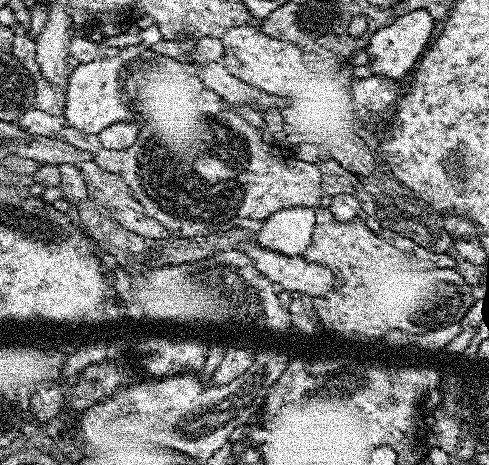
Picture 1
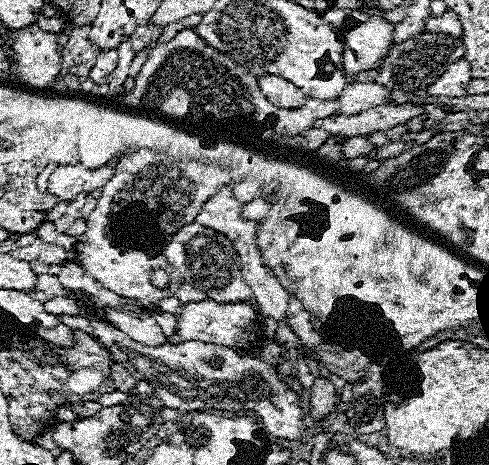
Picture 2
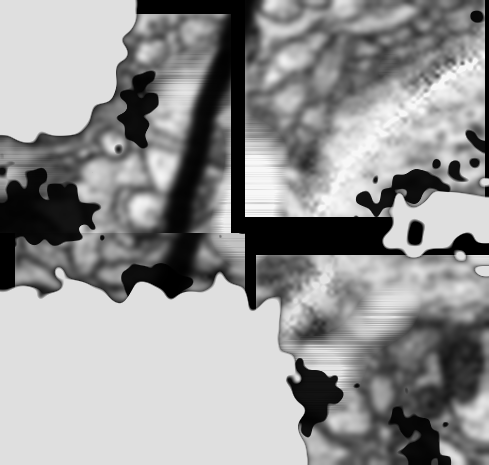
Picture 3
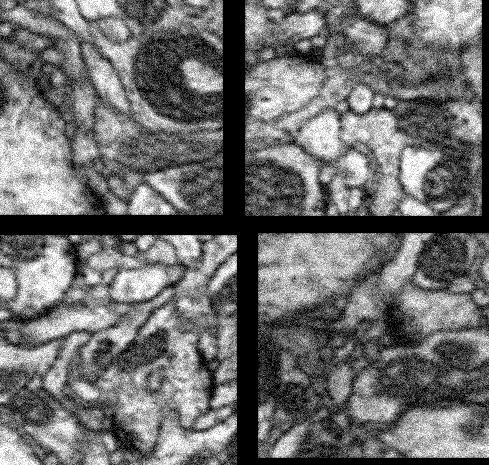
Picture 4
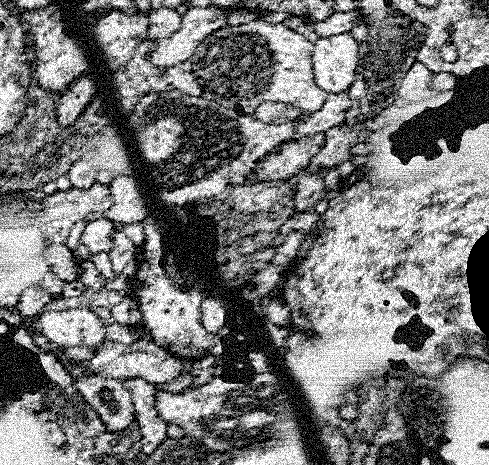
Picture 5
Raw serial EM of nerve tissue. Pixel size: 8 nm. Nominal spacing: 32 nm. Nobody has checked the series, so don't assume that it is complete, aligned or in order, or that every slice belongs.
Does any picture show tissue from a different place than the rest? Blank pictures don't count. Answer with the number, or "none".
none

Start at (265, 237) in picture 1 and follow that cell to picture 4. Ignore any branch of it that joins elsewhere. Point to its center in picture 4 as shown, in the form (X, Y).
(321, 137)

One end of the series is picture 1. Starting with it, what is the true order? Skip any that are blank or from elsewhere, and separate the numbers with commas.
1, 2, 3, 4, 5

